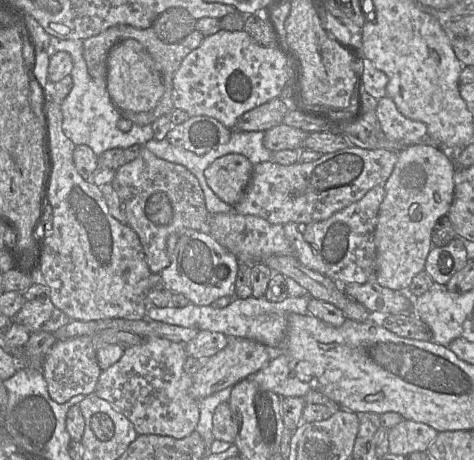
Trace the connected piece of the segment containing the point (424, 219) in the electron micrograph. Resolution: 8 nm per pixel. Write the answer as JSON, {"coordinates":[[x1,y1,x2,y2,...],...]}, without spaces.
{"coordinates":[[418,143,401,149,398,153,397,162,393,171,384,184,385,195,379,207,376,228,374,231,374,241,376,246,376,282,383,287,405,293,409,290,412,279,425,268,426,258,433,247,431,240,432,229,436,221,448,214,450,206,454,198,454,173,456,166,448,151,440,148,434,143]]}

